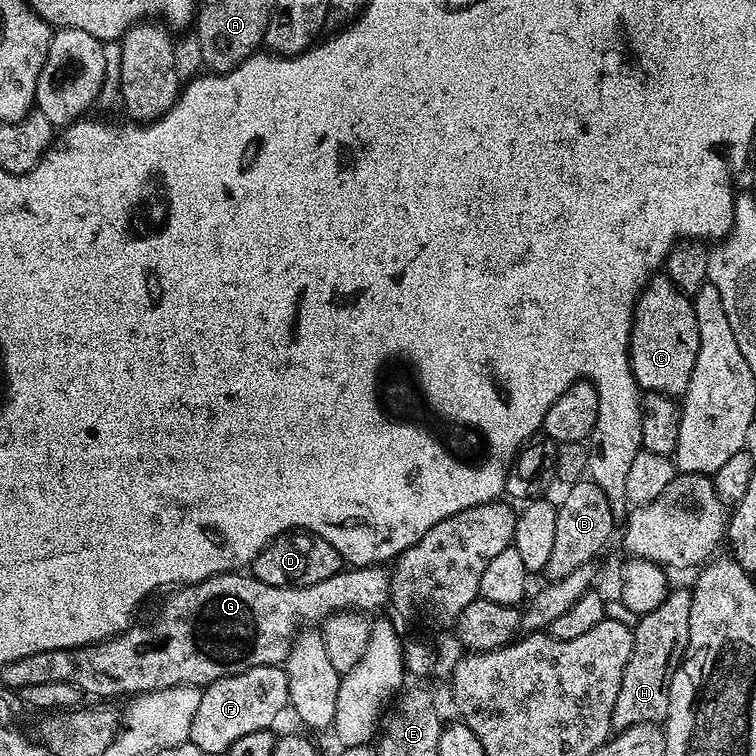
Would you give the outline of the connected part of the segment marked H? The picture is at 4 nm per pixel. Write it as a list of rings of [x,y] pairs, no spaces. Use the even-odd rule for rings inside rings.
[[[687,587],[669,591],[668,596],[654,610],[643,613],[632,633],[632,653],[626,662],[626,674],[622,674],[622,686],[614,702],[612,715],[613,729],[623,730],[635,724],[660,724],[667,720],[670,710],[670,682],[681,671],[682,661],[688,650],[688,631],[690,630],[691,591]]]

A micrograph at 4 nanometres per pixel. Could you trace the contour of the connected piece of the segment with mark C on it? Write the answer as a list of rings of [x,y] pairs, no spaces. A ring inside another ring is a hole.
[[[667,275],[653,276],[637,298],[632,315],[632,341],[628,344],[628,361],[636,379],[636,387],[645,393],[657,392],[660,396],[669,398],[683,397],[684,391],[690,386],[690,374],[694,374],[694,362],[698,362],[699,337],[696,309],[689,297],[679,292]]]

